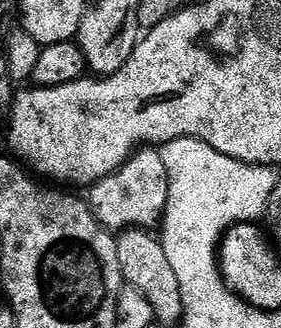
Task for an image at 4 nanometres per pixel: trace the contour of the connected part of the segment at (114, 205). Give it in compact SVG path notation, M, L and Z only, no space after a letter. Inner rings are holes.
M145 146L132 154L117 171L91 184L91 191L92 215L107 231L119 233L127 231L129 227L159 228L164 218L166 201L170 197L166 161L162 161L160 151L155 146Z

